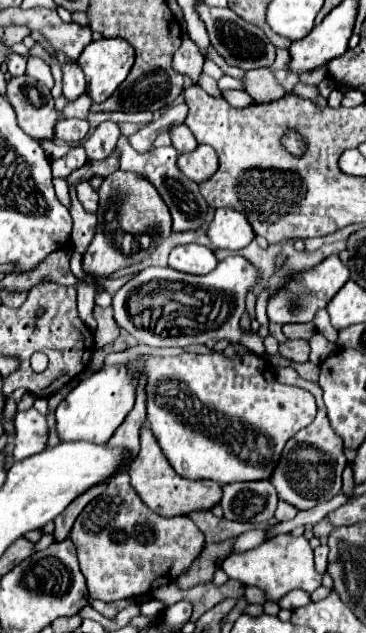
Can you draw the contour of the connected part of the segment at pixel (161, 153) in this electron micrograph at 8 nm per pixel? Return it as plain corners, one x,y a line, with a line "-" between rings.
120,136
118,144
116,144
116,150
120,152
120,170
128,170
128,172
134,172
142,178
146,178
156,190
158,194
162,196
162,200
168,204
170,208
170,214
172,214
172,220
174,220
174,230
194,230
198,226
202,226
206,222
206,212
208,212
208,204
204,202
202,194
198,192
198,184
194,184
192,180
188,180
176,166
176,158
178,158
178,152
168,146
168,148
152,148
150,152
136,152
128,138
126,136

